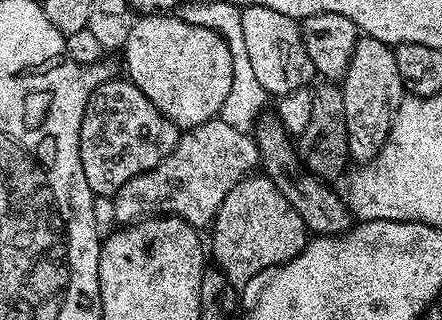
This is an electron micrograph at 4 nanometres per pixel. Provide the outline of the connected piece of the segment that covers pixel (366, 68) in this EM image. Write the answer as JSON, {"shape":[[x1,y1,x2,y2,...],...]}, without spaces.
{"shape":[[368,36,358,37,351,64,340,83,343,92,343,108,347,112,347,140,354,163,372,162,389,135,395,112,401,99,406,97,405,81,399,76,399,64,395,64,394,47]]}

